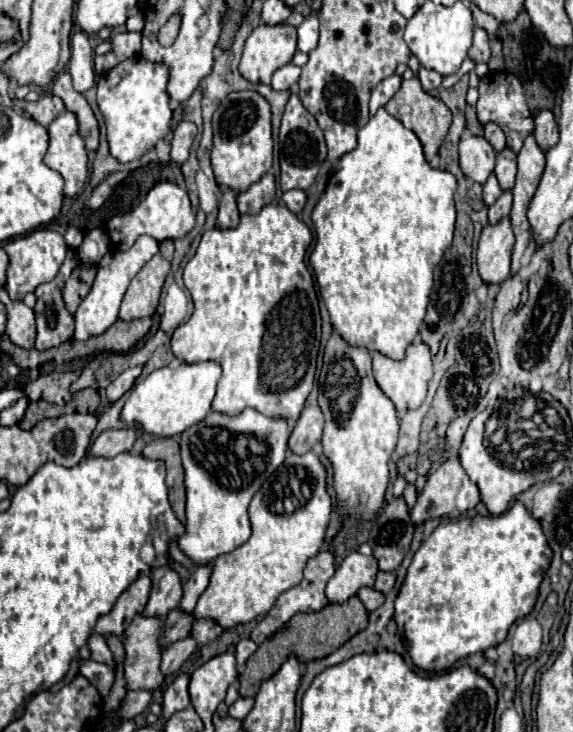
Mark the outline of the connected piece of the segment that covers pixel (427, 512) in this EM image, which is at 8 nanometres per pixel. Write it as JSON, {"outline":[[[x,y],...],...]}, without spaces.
{"outline":[[[446,459],[434,473],[428,475],[428,481],[418,495],[418,501],[412,509],[412,521],[414,525],[420,525],[428,519],[458,519],[466,511],[474,509],[480,503],[478,487],[468,479],[466,471],[462,469],[458,459]]]}

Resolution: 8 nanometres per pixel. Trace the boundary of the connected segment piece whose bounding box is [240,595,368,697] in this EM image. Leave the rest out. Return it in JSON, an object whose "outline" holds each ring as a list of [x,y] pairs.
{"outline":[[[354,595],[344,603],[330,603],[320,611],[310,611],[310,613],[296,613],[284,629],[280,629],[278,633],[274,633],[272,637],[268,637],[254,655],[250,655],[250,659],[246,661],[246,667],[240,675],[240,695],[242,697],[254,697],[260,689],[260,683],[264,679],[268,679],[270,675],[274,675],[280,665],[288,659],[288,655],[298,655],[300,661],[308,663],[312,659],[320,659],[326,657],[330,653],[334,653],[338,647],[342,647],[352,635],[356,635],[358,631],[366,629],[368,625],[368,611],[364,607],[364,603]]]}

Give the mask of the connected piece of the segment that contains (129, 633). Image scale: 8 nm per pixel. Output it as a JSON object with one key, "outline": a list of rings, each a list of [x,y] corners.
{"outline":[[[136,615],[132,625],[124,631],[124,679],[128,689],[156,689],[164,685],[164,673],[160,673],[160,629],[164,629],[164,617]]]}

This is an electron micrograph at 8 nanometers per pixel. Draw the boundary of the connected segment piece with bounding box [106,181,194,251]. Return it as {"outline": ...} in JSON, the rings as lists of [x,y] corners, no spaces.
{"outline":[[[162,181],[150,189],[146,199],[136,209],[124,215],[114,215],[106,225],[106,233],[112,241],[112,249],[128,251],[140,235],[150,235],[158,241],[166,241],[166,239],[176,241],[182,239],[186,233],[190,233],[192,227],[194,227],[194,213],[190,209],[188,193],[180,189],[176,183]]]}

